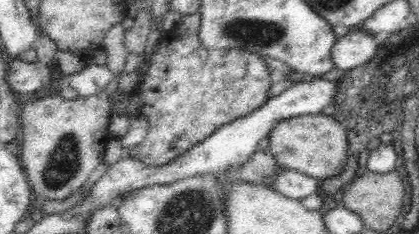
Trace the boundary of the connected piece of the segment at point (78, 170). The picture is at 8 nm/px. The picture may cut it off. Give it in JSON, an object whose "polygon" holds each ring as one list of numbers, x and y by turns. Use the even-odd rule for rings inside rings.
{"polygon":[[104,90,95,96,77,97,73,100,55,94,20,106,20,163,24,167,30,188,37,196,47,200,63,200,83,188,95,166,103,161,105,146,111,138,107,126,110,109,111,101,107,99]]}

